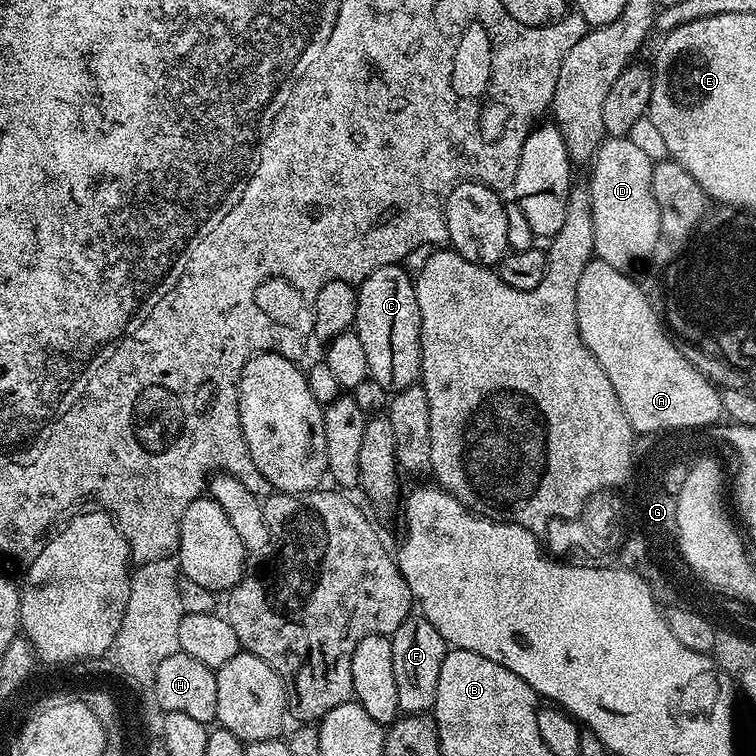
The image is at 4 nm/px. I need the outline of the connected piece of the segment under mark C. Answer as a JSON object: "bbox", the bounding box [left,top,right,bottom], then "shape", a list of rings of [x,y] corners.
{"bbox":[354,264,420,394],"shape":[[[387,264],[359,281],[354,330],[366,349],[368,375],[391,394],[420,379],[420,315],[413,277],[400,264]]]}

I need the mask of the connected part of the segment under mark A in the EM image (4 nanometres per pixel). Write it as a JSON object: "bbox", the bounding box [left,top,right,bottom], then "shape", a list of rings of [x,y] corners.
{"bbox":[576,258,721,428],"shape":[[[593,258],[582,270],[576,291],[578,330],[584,345],[606,370],[614,394],[634,427],[663,428],[665,425],[715,425],[721,419],[720,392],[703,376],[689,357],[674,343],[656,311],[649,293],[628,277],[627,271]]]}

